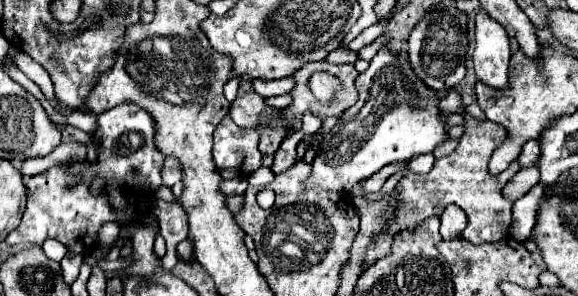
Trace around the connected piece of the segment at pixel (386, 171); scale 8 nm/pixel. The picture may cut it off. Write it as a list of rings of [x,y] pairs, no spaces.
[[[407,161],[400,162],[398,165],[388,164],[382,168],[382,170],[378,170],[376,174],[372,174],[370,178],[366,178],[364,182],[362,182],[362,186],[368,190],[368,192],[378,192],[380,188],[382,188],[382,184],[390,178],[393,174],[402,171],[406,168]]]

